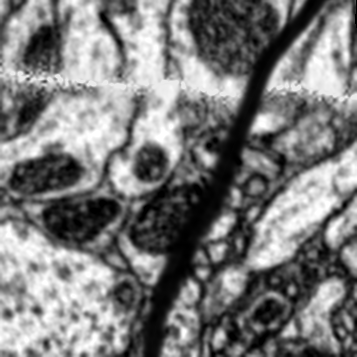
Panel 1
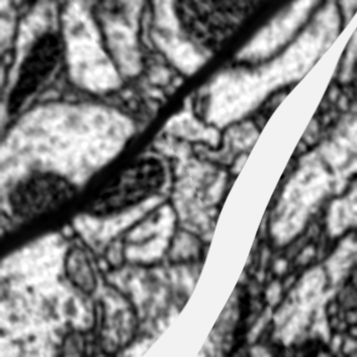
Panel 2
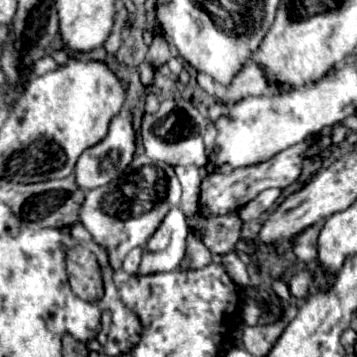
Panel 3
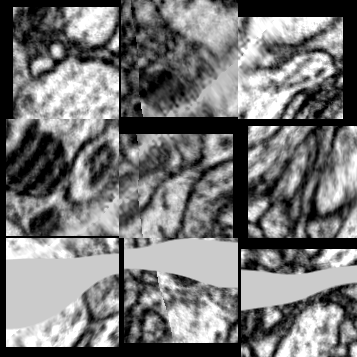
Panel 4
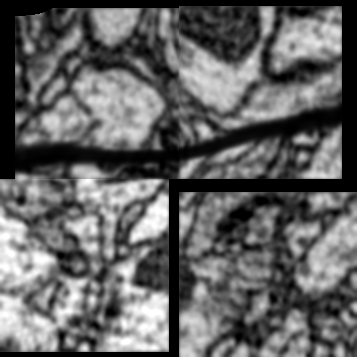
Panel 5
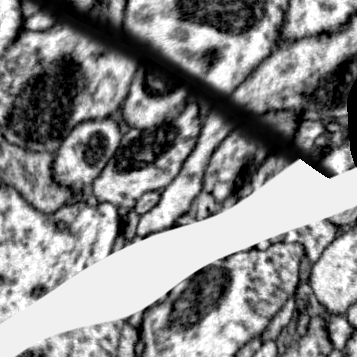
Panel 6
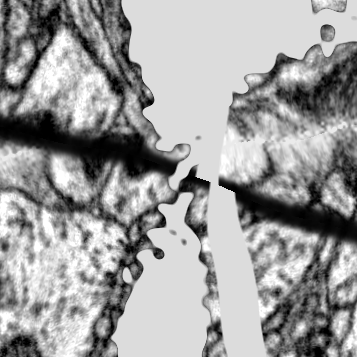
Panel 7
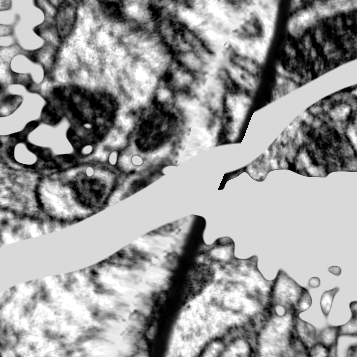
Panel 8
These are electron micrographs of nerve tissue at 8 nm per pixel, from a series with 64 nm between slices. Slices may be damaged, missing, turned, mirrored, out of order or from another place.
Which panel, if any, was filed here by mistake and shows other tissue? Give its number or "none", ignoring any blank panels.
none

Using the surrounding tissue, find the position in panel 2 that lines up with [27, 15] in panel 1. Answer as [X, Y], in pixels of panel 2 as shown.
[28, 35]

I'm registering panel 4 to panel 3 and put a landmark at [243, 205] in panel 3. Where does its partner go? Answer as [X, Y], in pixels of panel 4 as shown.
[275, 176]

